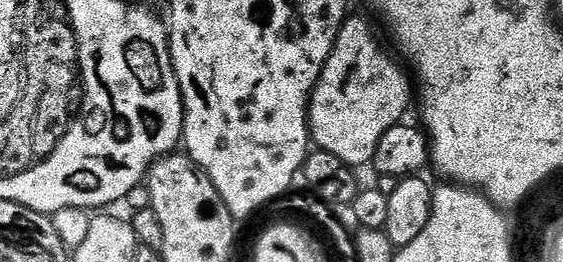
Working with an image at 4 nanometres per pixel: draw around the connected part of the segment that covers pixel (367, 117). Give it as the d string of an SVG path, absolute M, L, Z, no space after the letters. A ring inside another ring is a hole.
M345 18L344 24L332 47L330 57L324 63L320 80L312 90L312 100L308 103L308 129L310 139L319 150L334 153L334 157L346 161L353 169L368 167L374 153L378 149L378 141L382 141L382 133L395 127L405 118L408 106L414 103L414 83L409 72L402 66L401 60L395 54L384 51L376 31L364 19Z

